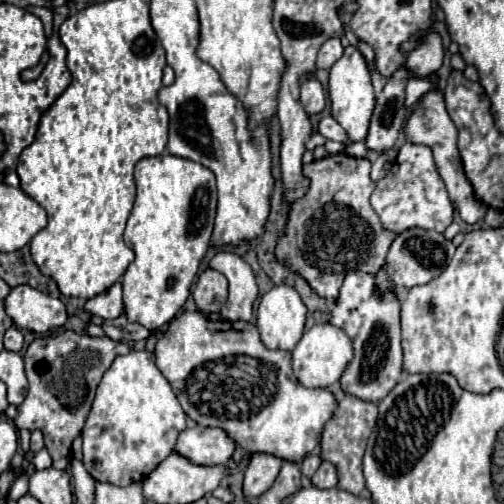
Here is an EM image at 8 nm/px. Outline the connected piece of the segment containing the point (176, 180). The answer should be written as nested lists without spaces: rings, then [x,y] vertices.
[[[161,154],[143,158],[135,164],[137,198],[125,228],[125,242],[135,252],[135,260],[123,274],[123,306],[129,322],[139,322],[147,330],[161,330],[185,304],[189,288],[197,276],[199,264],[209,250],[209,238],[215,220],[215,174],[187,158]]]

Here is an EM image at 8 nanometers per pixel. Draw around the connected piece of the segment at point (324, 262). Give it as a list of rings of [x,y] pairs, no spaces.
[[[339,152],[313,160],[305,164],[303,170],[307,178],[311,178],[311,188],[307,196],[291,208],[285,234],[277,242],[277,256],[287,260],[291,270],[299,272],[319,296],[335,300],[347,272],[363,270],[375,274],[383,268],[395,232],[383,228],[369,204],[375,184],[369,178],[371,162],[367,158],[353,158]]]

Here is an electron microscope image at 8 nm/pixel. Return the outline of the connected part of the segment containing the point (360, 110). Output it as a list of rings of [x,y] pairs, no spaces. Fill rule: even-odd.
[[[347,46],[343,56],[331,66],[331,76],[329,76],[329,98],[331,98],[331,114],[333,118],[347,130],[349,142],[363,140],[367,136],[369,120],[373,114],[375,106],[375,94],[371,86],[371,76],[369,68],[365,64],[363,54],[355,46]]]

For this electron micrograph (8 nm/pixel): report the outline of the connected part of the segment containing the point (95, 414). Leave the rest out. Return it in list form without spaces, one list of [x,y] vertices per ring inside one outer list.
[[[131,350],[127,356],[117,356],[97,386],[91,412],[81,432],[83,464],[97,482],[109,482],[115,486],[129,486],[133,482],[141,482],[173,452],[179,432],[185,430],[185,420],[187,416],[179,406],[171,384],[157,368],[153,352]]]

